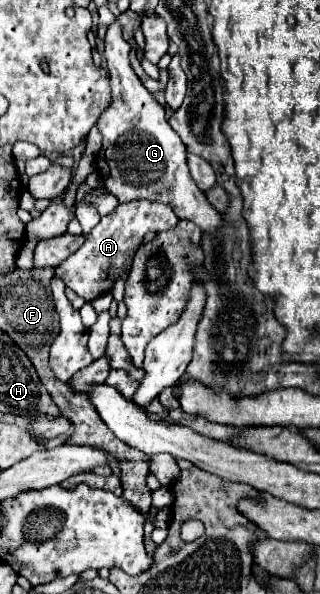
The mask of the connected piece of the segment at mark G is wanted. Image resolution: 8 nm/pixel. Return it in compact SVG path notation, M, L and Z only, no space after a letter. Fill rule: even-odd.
M113 22L105 36L105 60L111 74L113 104L101 114L97 126L103 134L103 148L97 154L95 164L101 172L105 186L119 202L131 200L157 200L169 204L179 218L195 222L205 232L215 232L221 226L217 210L199 192L187 168L187 148L169 126L165 108L157 98L141 84L129 64L131 46L121 36L119 22Z

